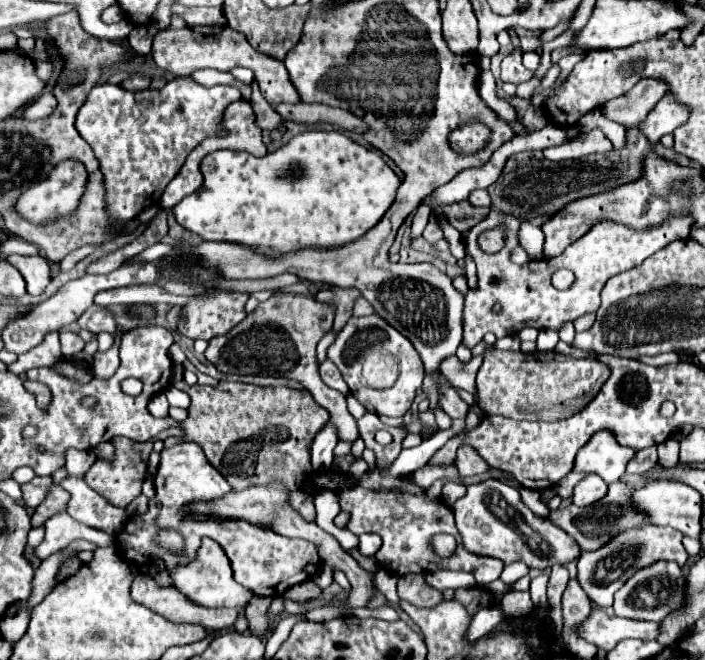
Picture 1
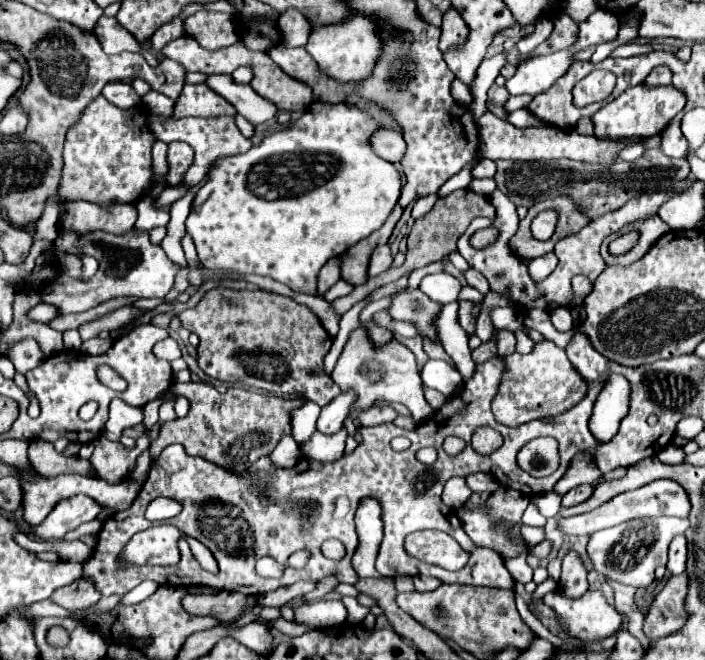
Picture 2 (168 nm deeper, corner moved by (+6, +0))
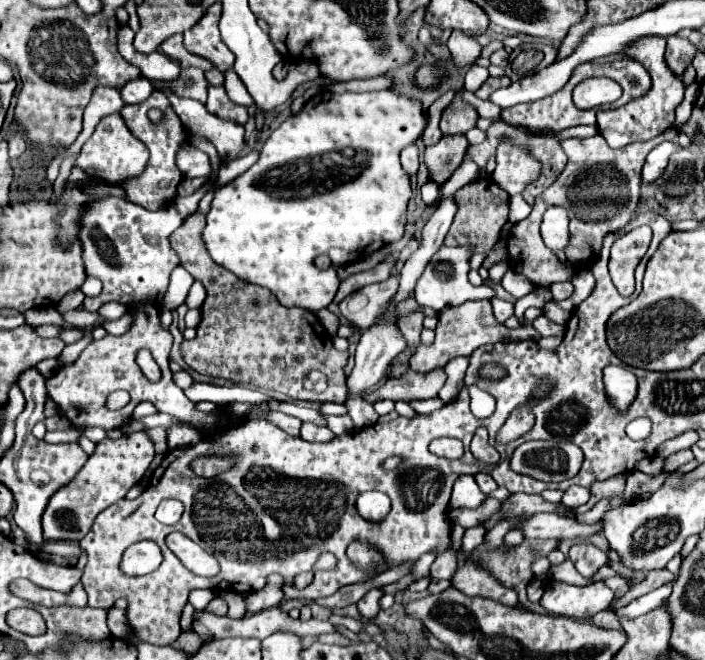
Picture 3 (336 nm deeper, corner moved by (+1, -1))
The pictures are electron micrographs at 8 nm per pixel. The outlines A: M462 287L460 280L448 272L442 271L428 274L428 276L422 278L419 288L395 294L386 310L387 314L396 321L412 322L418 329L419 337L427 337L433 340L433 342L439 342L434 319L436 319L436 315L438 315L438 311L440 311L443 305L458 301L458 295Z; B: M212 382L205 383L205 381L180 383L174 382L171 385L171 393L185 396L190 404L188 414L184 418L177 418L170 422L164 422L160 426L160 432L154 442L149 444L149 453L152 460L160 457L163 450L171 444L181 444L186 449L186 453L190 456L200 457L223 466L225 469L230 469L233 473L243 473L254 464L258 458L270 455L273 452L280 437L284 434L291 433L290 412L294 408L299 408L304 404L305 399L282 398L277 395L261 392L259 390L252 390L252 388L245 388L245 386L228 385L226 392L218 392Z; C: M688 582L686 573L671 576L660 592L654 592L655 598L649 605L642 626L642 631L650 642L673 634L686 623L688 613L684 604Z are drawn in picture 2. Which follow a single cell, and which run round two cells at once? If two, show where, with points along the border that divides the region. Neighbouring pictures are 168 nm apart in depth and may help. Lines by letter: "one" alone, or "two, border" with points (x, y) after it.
A: two, border (418, 289), (430, 298), (442, 305)
B: one
C: one

